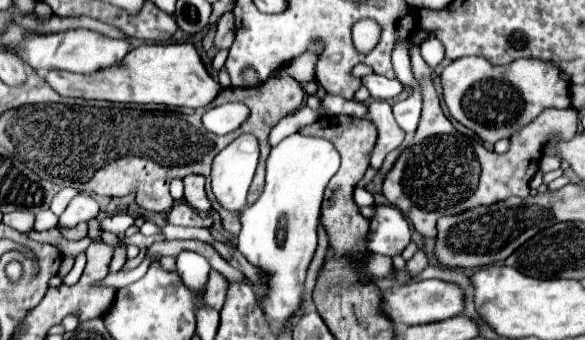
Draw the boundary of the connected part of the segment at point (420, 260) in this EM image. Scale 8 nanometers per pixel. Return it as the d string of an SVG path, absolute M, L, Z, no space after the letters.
M420 250L420 252L416 252L416 256L414 256L412 260L408 260L408 264L406 264L406 274L408 274L410 278L416 278L426 266L428 266L428 258L426 258L426 254Z

